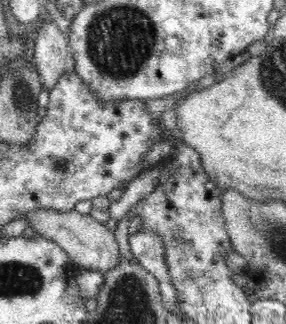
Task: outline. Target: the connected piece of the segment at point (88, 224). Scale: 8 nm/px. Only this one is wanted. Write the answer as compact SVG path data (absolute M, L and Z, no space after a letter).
M37 208L34 211L27 212L22 217L28 220L30 228L33 228L38 235L59 244L60 248L68 253L68 257L78 269L105 274L108 270L116 268L122 260L114 233L107 229L104 223L98 222L90 214L82 214L76 209L62 212Z

